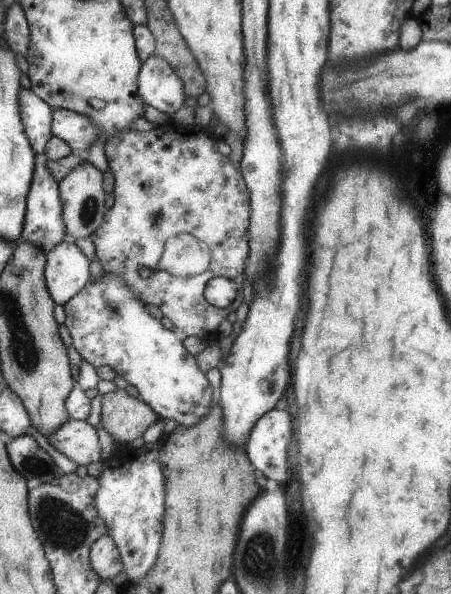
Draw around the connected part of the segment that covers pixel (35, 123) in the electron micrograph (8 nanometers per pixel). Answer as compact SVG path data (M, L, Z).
M19 89L17 97L19 117L29 145L35 154L43 154L45 144L51 139L52 108L30 89Z

